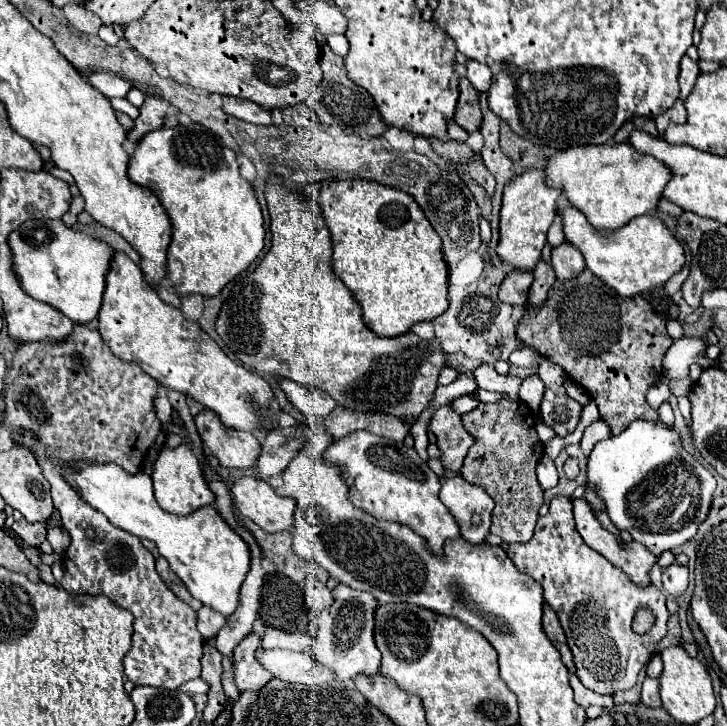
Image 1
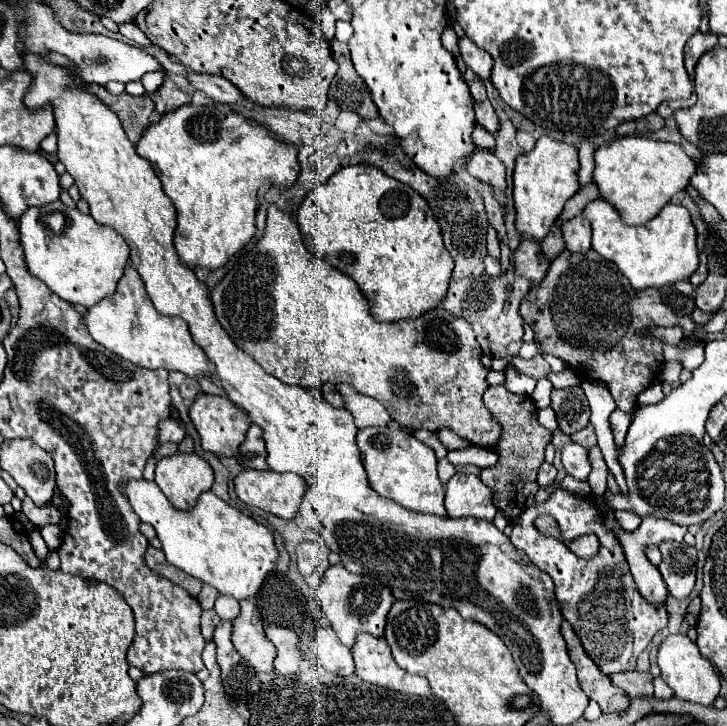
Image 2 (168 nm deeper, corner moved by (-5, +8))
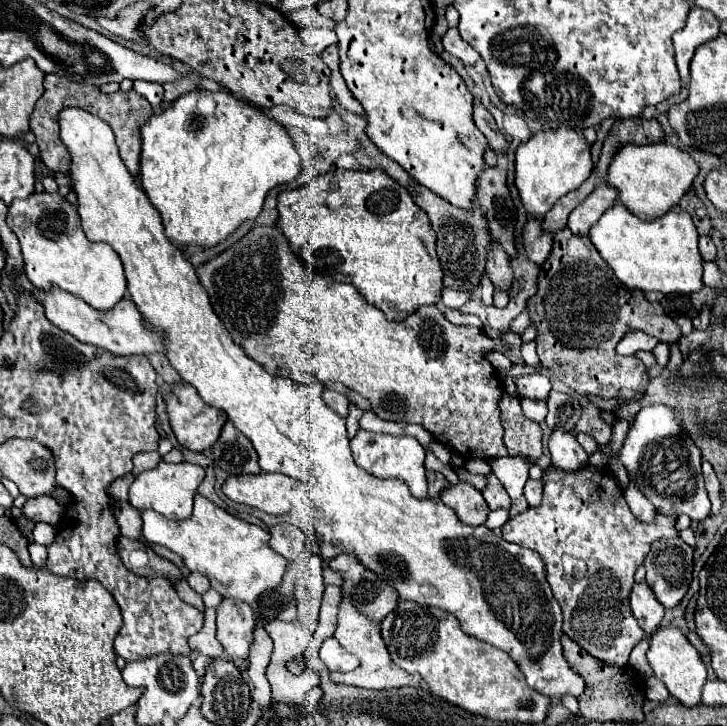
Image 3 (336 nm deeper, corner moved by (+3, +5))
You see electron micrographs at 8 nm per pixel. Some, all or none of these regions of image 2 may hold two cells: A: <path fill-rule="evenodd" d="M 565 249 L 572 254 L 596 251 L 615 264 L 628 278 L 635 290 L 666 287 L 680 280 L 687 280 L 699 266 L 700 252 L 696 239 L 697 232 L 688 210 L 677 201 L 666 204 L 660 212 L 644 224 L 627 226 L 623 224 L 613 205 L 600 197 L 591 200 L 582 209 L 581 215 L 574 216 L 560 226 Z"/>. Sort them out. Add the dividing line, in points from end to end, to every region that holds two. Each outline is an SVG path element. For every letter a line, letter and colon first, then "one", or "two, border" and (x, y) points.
A: two, border (580, 215), (589, 222), (591, 248)

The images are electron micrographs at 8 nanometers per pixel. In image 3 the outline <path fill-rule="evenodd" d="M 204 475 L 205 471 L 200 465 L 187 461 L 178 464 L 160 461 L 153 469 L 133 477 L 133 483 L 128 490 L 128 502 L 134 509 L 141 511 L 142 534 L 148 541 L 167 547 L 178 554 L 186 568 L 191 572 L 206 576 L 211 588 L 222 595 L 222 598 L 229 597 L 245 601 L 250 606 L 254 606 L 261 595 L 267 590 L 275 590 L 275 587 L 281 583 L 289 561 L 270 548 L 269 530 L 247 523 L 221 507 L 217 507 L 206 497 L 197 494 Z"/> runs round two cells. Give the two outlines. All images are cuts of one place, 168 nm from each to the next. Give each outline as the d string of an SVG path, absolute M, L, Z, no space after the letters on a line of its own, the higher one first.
M160 461L153 469L133 477L133 483L128 490L128 502L137 511L155 511L171 520L189 519L193 512L193 500L204 475L205 471L200 465L187 461L178 464Z
M195 495L189 519L166 519L155 511L141 512L142 534L148 541L178 554L186 568L209 579L222 598L229 597L254 606L267 590L275 590L283 579L289 561L269 546L269 530L247 523L228 513L202 495Z

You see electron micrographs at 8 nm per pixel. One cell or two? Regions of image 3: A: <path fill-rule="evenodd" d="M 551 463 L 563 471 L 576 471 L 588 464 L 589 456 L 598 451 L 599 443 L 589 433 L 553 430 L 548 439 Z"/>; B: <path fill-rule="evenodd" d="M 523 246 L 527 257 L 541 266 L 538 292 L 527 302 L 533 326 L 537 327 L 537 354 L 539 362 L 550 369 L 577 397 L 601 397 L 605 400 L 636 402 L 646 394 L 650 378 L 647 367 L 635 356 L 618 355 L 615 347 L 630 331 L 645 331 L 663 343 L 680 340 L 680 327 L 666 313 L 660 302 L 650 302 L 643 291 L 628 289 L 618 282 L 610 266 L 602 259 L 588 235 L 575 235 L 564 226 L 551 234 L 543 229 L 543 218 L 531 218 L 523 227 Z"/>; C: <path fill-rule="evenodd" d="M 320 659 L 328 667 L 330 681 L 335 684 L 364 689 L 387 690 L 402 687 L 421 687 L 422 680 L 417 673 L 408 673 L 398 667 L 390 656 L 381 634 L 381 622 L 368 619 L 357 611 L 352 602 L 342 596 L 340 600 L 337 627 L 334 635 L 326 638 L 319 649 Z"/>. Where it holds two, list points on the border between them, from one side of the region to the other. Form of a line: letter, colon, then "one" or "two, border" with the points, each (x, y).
A: two, border (575, 433), (574, 436), (577, 442), (588, 456)
B: two, border (554, 234), (549, 254), (541, 266)
C: two, border (333, 635), (339, 644), (356, 658), (359, 664), (348, 671), (330, 671)

